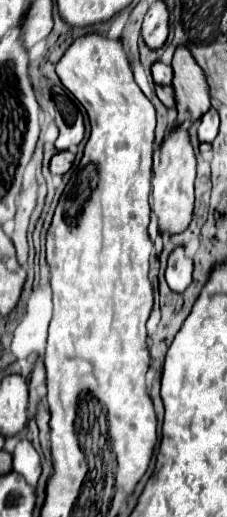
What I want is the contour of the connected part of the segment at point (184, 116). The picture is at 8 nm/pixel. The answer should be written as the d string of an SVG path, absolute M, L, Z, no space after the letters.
M186 46L176 48L172 68L174 68L172 88L178 108L176 124L182 124L186 120L198 120L210 108L206 76Z

